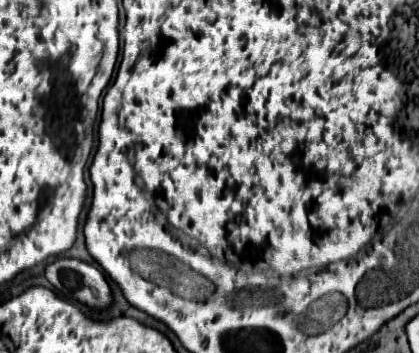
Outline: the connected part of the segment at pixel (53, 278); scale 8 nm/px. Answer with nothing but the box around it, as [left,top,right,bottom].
[44,258,112,308]

